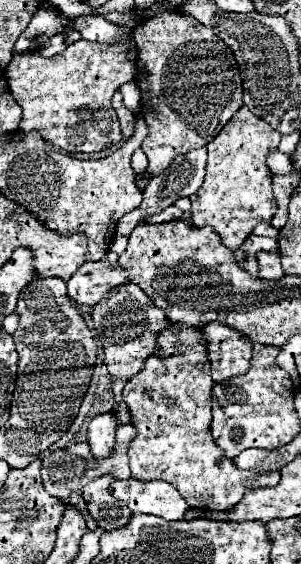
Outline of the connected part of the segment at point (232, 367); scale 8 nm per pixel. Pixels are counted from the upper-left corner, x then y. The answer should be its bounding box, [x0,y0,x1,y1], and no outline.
[202,322,252,382]

